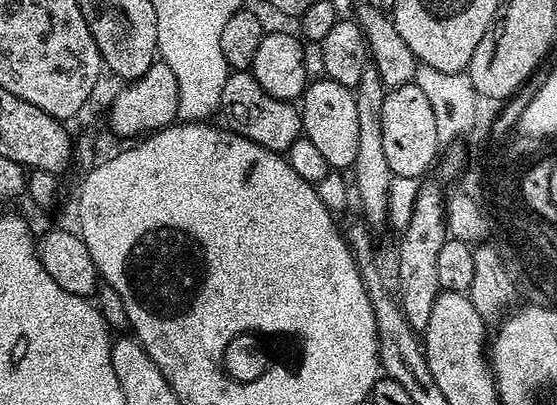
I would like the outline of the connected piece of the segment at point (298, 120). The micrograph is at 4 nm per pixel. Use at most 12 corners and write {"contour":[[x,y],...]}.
{"contour":[[231,70],[220,93],[229,130],[285,153],[303,134],[301,110]]}

